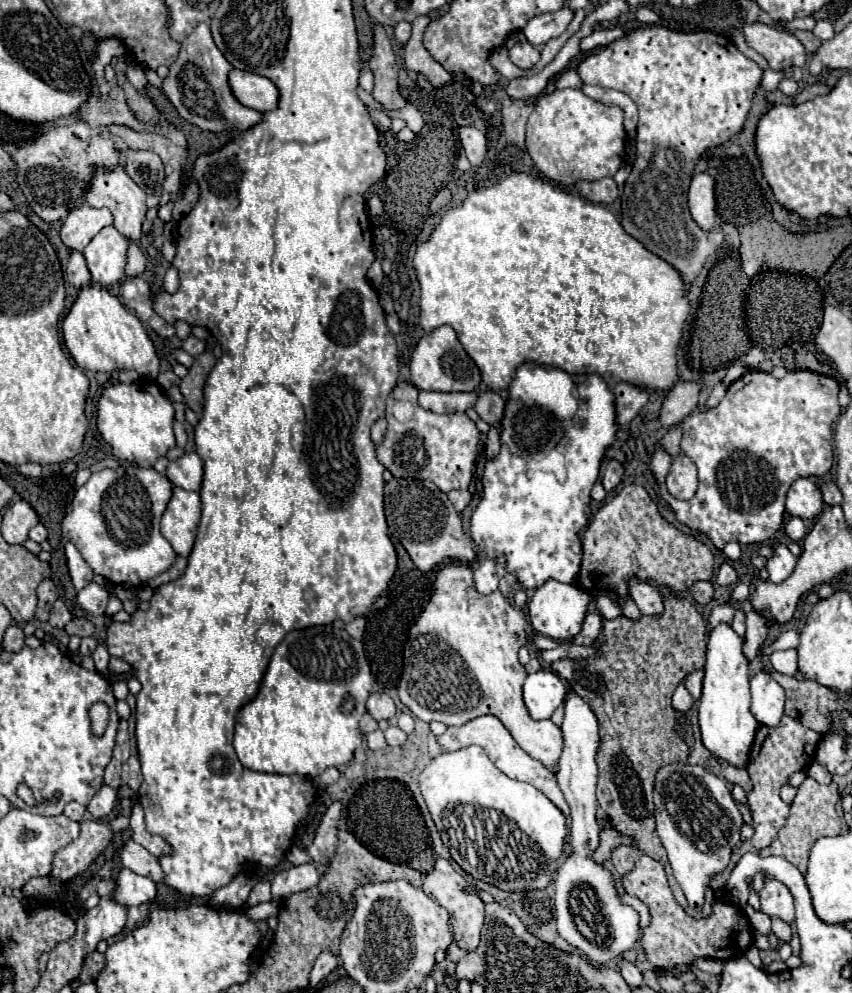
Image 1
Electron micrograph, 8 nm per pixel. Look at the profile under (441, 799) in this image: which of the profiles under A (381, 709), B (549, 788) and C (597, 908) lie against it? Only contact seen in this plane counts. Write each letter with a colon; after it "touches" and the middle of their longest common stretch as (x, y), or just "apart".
A: apart
B: touches (510, 776)
C: touches (557, 869)

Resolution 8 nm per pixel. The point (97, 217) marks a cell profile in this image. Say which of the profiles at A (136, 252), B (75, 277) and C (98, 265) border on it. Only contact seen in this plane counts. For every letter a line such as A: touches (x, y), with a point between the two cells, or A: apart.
A: apart
B: touches (76, 250)
C: touches (95, 235)

